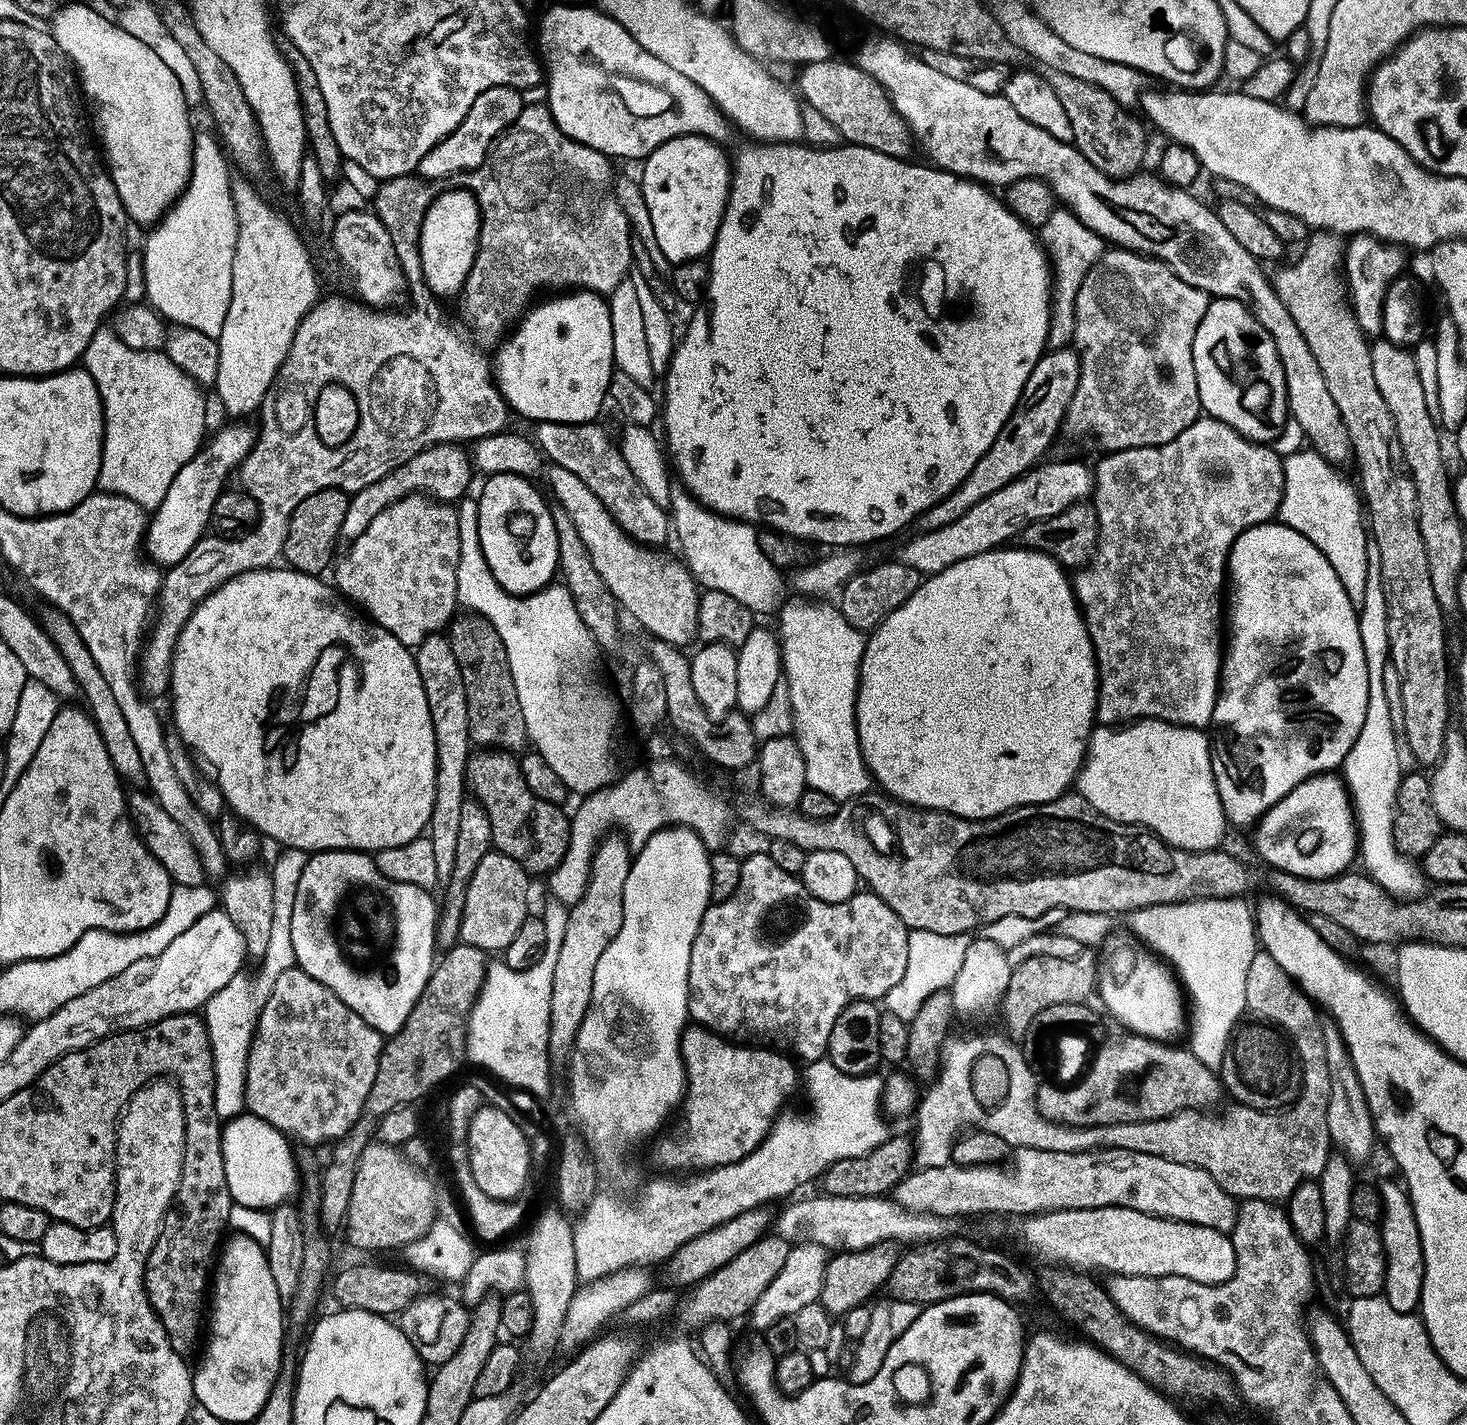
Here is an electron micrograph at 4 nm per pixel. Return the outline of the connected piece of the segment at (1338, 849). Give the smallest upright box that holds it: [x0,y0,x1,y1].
[1255,774,1358,878]

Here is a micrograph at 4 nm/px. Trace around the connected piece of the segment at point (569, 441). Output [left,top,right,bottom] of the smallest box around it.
[534,420,670,546]

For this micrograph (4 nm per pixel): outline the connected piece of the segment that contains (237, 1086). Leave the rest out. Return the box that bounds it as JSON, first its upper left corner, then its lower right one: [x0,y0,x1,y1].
[202,848,309,1121]

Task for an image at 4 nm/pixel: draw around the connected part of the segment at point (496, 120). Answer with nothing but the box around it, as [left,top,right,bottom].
[419,86,526,180]

